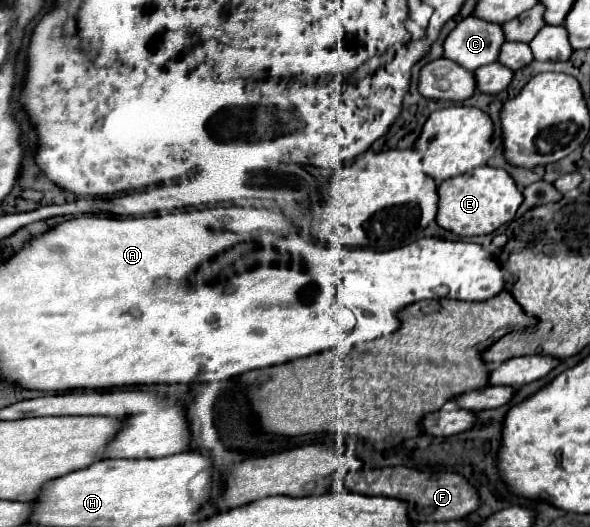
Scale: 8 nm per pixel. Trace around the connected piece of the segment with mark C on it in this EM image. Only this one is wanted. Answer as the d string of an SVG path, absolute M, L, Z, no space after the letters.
M476 17L462 19L444 39L442 57L460 63L466 71L494 63L504 43L502 27Z

